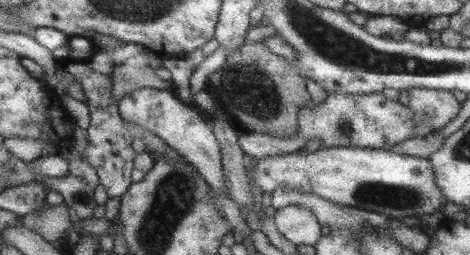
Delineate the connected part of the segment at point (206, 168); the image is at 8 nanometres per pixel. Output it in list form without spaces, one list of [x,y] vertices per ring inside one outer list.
[[[142,87],[141,89],[134,89],[127,95],[121,96],[121,98],[115,102],[118,108],[118,113],[123,122],[132,123],[139,129],[144,129],[153,135],[162,139],[169,147],[172,147],[178,155],[183,156],[204,179],[204,182],[216,193],[225,193],[230,197],[228,193],[228,187],[225,183],[223,166],[221,163],[221,152],[213,135],[212,125],[208,121],[205,121],[195,109],[188,107],[178,100],[174,91],[167,91],[165,89],[153,89],[151,87]]]

